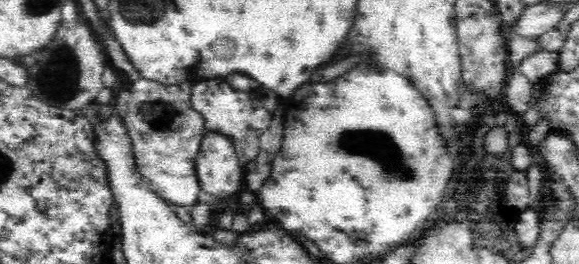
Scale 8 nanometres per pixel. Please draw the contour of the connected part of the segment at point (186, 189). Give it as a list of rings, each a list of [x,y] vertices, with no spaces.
[[[142,77],[127,86],[130,96],[126,108],[122,110],[142,184],[168,204],[187,208],[198,202],[201,188],[197,176],[197,156],[207,133],[204,118],[192,109],[191,87],[192,83],[162,85]]]

